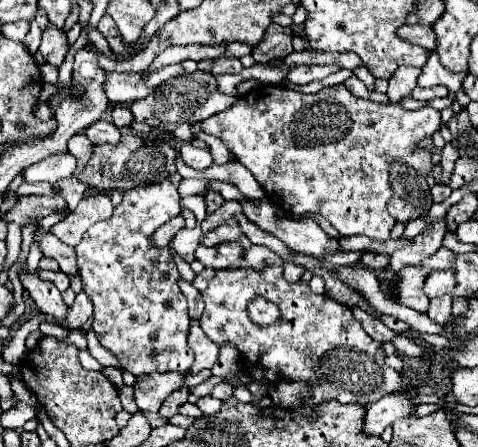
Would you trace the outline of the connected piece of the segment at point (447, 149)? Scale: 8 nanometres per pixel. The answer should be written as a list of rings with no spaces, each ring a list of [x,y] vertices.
[[[445,143],[442,150],[442,158],[440,158],[440,164],[442,164],[442,178],[440,178],[439,183],[449,184],[454,171],[455,162],[458,158],[459,153],[452,143]]]

